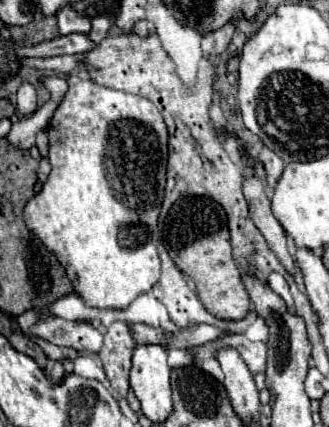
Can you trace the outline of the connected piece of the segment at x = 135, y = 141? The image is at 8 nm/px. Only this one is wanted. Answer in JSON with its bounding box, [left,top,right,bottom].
[23,75,167,309]

